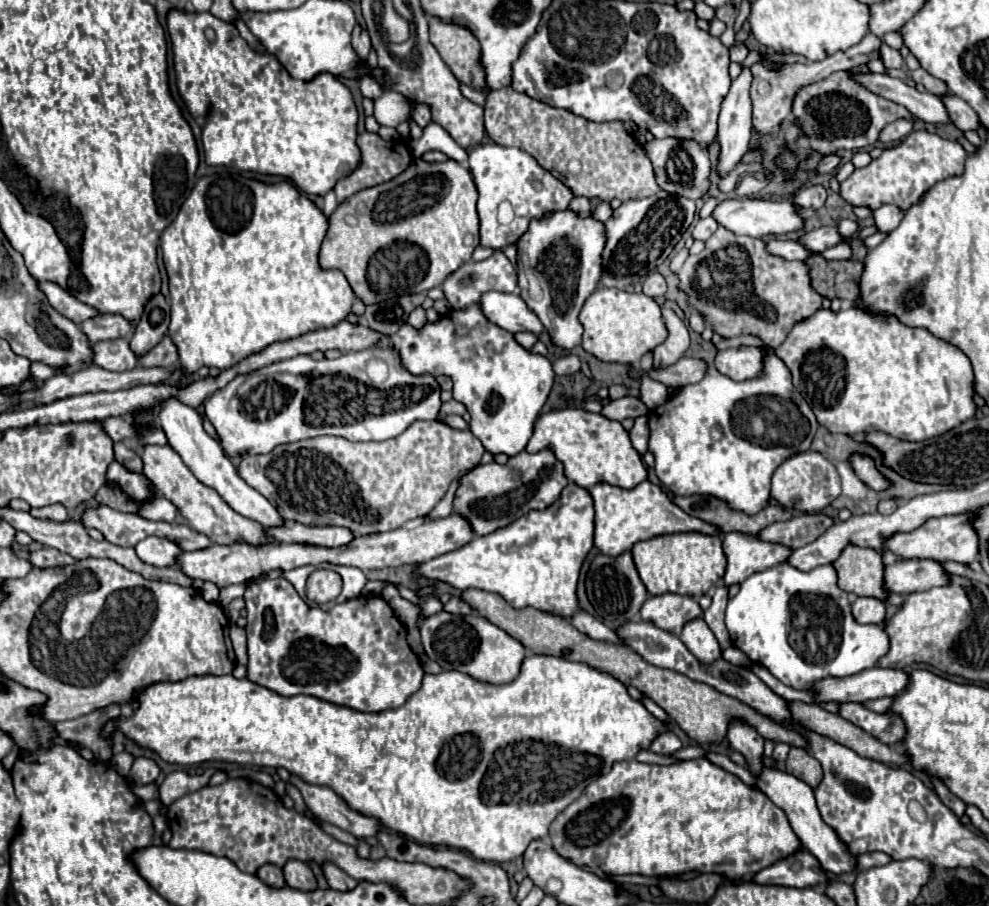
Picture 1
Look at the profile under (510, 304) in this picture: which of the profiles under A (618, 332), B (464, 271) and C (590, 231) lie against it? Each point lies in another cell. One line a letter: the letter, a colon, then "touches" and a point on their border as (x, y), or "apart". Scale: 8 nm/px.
A: apart
B: touches (496, 292)
C: touches (532, 311)

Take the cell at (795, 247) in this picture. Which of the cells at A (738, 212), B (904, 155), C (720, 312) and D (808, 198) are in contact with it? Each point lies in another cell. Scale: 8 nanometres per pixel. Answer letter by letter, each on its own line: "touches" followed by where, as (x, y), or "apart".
A: touches (778, 237)
B: apart
C: touches (780, 256)
D: apart

